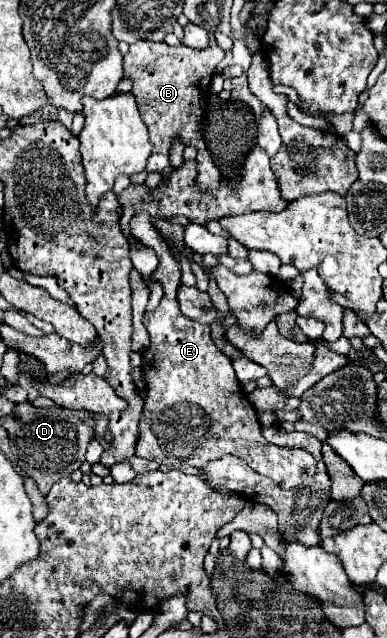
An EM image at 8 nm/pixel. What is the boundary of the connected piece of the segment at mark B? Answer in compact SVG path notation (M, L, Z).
M134 42L130 44L128 54L124 56L124 76L130 76L134 80L132 94L136 98L140 116L148 128L150 142L154 146L154 154L148 158L146 170L150 172L164 172L164 168L170 166L168 152L174 136L182 136L186 144L192 144L198 148L198 186L202 190L218 188L220 172L214 166L206 144L200 136L200 126L204 120L206 100L208 100L208 86L214 74L216 64L224 58L224 50L218 48L216 42L210 42L206 50L194 50L184 44L180 46L168 46L166 42Z

